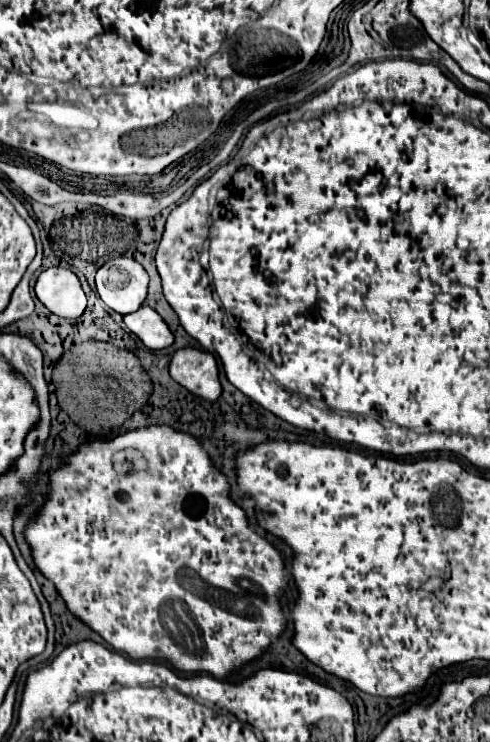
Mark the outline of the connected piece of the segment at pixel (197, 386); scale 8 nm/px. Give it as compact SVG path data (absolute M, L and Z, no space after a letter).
M195 347L175 351L169 365L169 373L179 385L183 385L197 397L215 401L221 395L217 361L209 351Z

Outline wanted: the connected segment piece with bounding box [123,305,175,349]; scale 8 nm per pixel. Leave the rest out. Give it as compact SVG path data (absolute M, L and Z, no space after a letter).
M143 305L135 313L123 315L123 321L125 321L127 329L131 333L135 333L143 341L143 345L149 349L165 349L165 347L173 345L173 341L175 341L173 333L169 331L169 327L161 319L161 315L147 305Z

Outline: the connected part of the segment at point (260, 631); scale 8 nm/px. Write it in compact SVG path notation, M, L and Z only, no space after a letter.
M167 425L141 427L135 431L127 431L111 441L93 441L81 445L79 451L73 453L69 459L65 459L65 463L51 475L49 497L41 513L25 529L25 539L31 545L35 565L49 581L55 583L69 611L73 611L73 615L77 615L83 623L87 623L93 631L97 631L115 651L125 653L133 659L165 657L179 671L187 671L187 673L201 671L223 679L231 671L237 671L243 663L259 657L271 645L271 641L275 641L285 629L285 615L279 605L279 595L287 589L287 579L285 579L287 567L279 551L249 527L245 511L229 499L227 479L219 469L211 465L211 459L207 451L201 447L201 443L187 433L169 429Z

